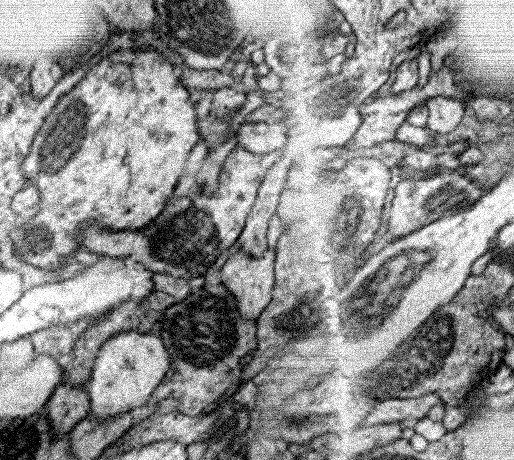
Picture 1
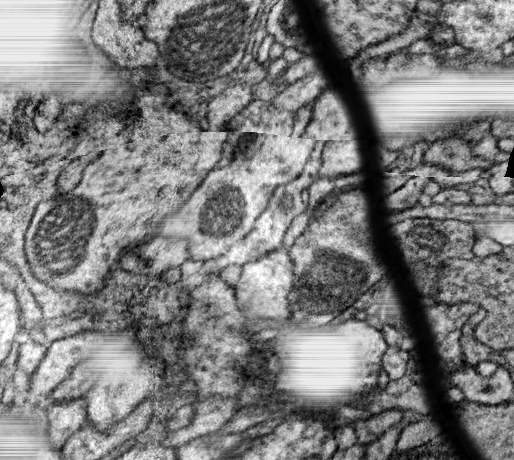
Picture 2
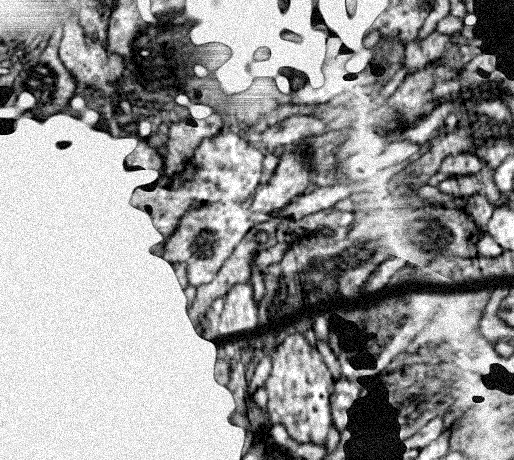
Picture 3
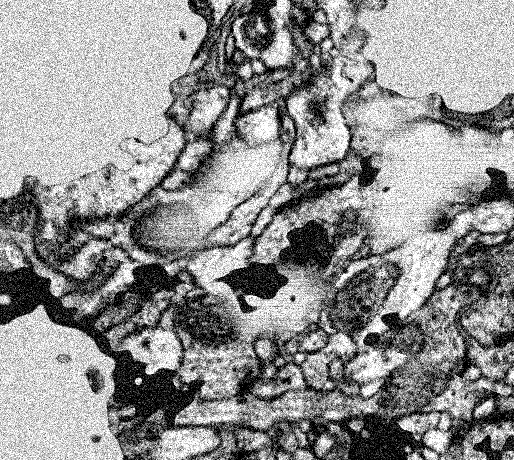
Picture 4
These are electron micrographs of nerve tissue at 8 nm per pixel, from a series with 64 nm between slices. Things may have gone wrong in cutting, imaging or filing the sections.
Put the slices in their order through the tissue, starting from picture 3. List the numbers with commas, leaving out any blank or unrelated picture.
3, 2, 4, 1

